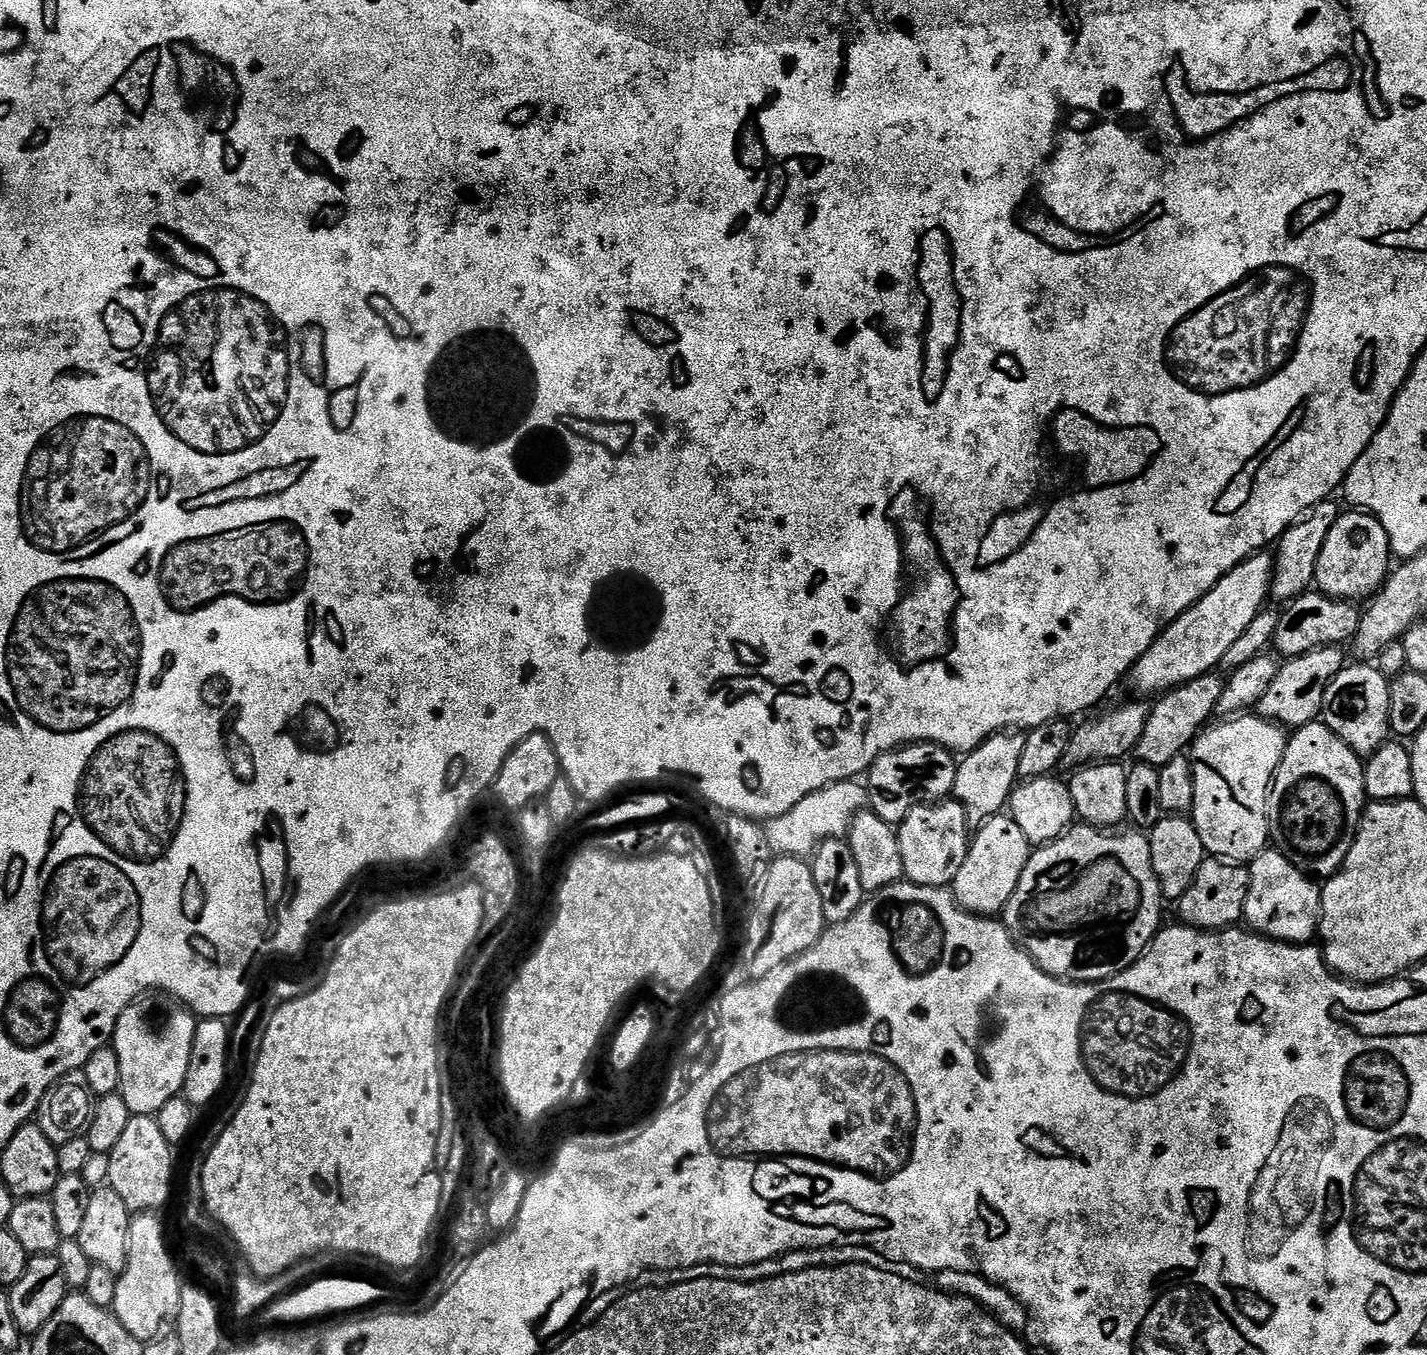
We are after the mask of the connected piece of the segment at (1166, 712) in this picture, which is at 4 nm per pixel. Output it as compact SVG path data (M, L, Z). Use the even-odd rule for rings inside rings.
M1211 672L1206 675L1192 679L1186 684L1172 689L1168 693L1163 693L1151 707L1148 713L1146 729L1139 738L1136 747L1135 757L1141 763L1160 767L1170 762L1176 756L1181 755L1199 736L1200 732L1207 725L1206 721L1211 715L1214 716L1218 699L1224 688L1223 677L1216 676L1217 673Z

